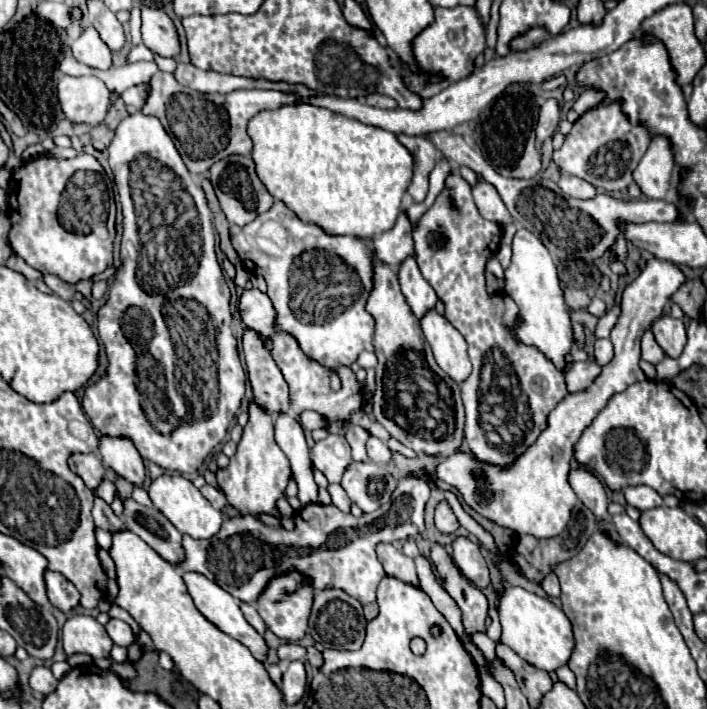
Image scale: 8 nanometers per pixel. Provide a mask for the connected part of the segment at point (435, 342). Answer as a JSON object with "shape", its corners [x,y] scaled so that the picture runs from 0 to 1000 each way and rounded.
{"shape":[[[605,437],[594,449],[594,460],[620,516],[648,542],[662,533],[668,513],[662,508],[656,474],[617,437]]]}

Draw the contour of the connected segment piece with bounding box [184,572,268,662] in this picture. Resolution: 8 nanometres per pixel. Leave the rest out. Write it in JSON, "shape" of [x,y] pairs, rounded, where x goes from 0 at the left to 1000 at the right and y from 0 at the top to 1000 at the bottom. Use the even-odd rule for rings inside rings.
{"shape":[[[263,807],[263,810],[260,810],[260,821],[263,821],[263,827],[266,827],[269,841],[274,843],[277,858],[283,860],[283,866],[286,866],[289,872],[294,872],[294,874],[297,874],[306,886],[311,886],[317,894],[334,900],[334,903],[342,906],[348,914],[354,914],[354,920],[356,920],[356,925],[359,925],[362,931],[376,934],[376,928],[379,928],[376,903],[371,900],[371,894],[365,894],[365,891],[348,877],[348,872],[345,872],[342,863],[339,863],[339,849],[337,849],[334,843],[328,843],[328,841],[325,841],[320,832],[314,832],[306,821],[294,818],[294,815],[289,815],[286,810],[277,810],[277,807]]]}

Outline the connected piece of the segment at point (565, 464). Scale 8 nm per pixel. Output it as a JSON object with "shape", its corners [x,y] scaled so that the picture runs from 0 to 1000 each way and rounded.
{"shape":[[[919,364],[902,392],[885,403],[880,415],[880,443],[863,471],[868,485],[868,505],[860,516],[851,519],[849,533],[826,550],[826,556],[803,556],[786,578],[775,587],[775,598],[761,621],[744,632],[724,654],[702,657],[673,649],[668,638],[645,635],[628,646],[620,657],[620,671],[642,685],[653,705],[673,719],[679,728],[696,733],[704,742],[721,745],[730,753],[747,753],[755,759],[781,759],[789,756],[803,739],[806,719],[818,708],[812,691],[803,685],[803,663],[812,638],[812,626],[826,609],[826,604],[843,590],[843,584],[857,573],[860,561],[871,553],[885,550],[891,542],[911,536],[911,525],[902,516],[905,508],[905,477],[931,451],[939,429],[948,417],[970,398],[967,384],[945,367]]]}

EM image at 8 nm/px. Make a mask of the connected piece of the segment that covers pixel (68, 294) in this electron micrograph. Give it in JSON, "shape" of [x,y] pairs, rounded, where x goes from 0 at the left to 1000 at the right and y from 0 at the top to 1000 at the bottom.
{"shape":[[[62,386],[59,395],[65,398],[65,403],[68,403],[79,417],[85,417],[85,420],[91,420],[91,423],[102,423],[102,420],[105,420],[107,406],[105,406],[102,401],[96,401],[96,398],[91,398],[88,392],[82,392],[82,389],[76,389],[76,386]]]}

